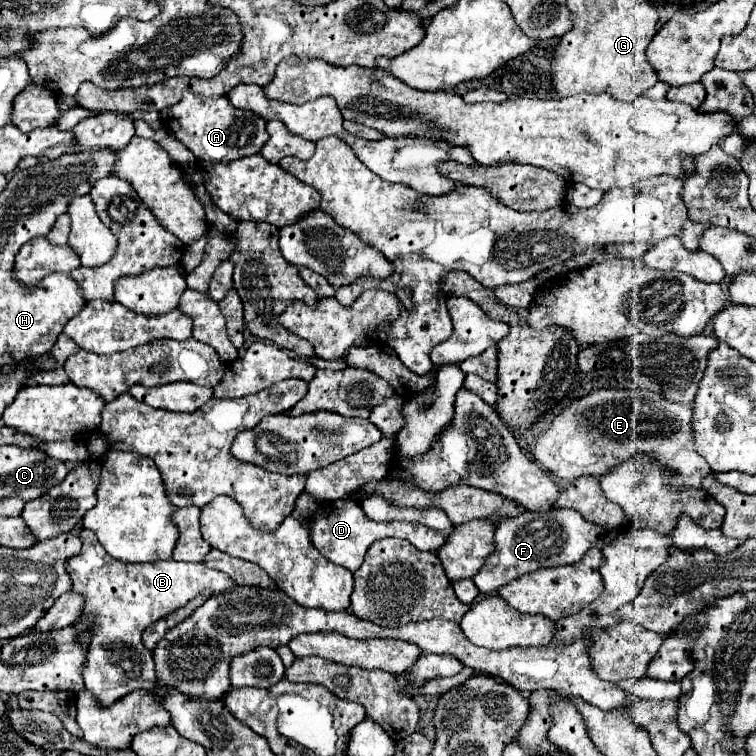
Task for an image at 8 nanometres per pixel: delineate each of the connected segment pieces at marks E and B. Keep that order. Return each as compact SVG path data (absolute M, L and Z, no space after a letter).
M602 388L574 400L554 416L552 424L528 442L528 452L548 472L570 480L608 474L618 462L636 454L646 454L658 464L678 472L672 488L700 488L702 478L710 474L710 468L708 462L692 450L692 428L688 428L690 420L692 404L668 402L662 394L650 390Z
M82 528L80 540L82 540L82 552L68 560L66 570L74 582L72 590L84 594L86 602L84 602L82 614L92 616L92 620L94 620L94 630L92 630L92 634L86 636L88 656L86 656L86 666L84 666L84 684L86 684L86 690L98 700L98 704L112 706L112 702L124 698L132 690L138 690L138 688L152 690L156 686L152 652L148 648L144 648L144 644L142 644L142 632L150 624L184 608L190 600L194 600L196 596L200 596L204 592L208 592L210 596L218 596L220 592L240 588L242 584L232 582L232 578L228 578L228 574L212 570L202 562L192 564L192 562L176 562L170 558L170 560L156 560L156 562L148 562L148 564L124 564L124 562L112 558L102 548L96 534L88 528Z

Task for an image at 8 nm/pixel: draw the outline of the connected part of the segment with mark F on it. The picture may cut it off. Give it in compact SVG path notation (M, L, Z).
M554 508L550 512L526 510L524 514L516 518L506 518L504 522L498 524L494 532L496 548L472 580L480 590L480 594L490 596L490 594L496 594L498 588L506 586L508 582L524 574L530 574L542 568L576 564L590 548L604 548L608 542L616 538L616 534L618 534L616 530L608 530L584 520L576 510L568 510L568 508L566 510Z

